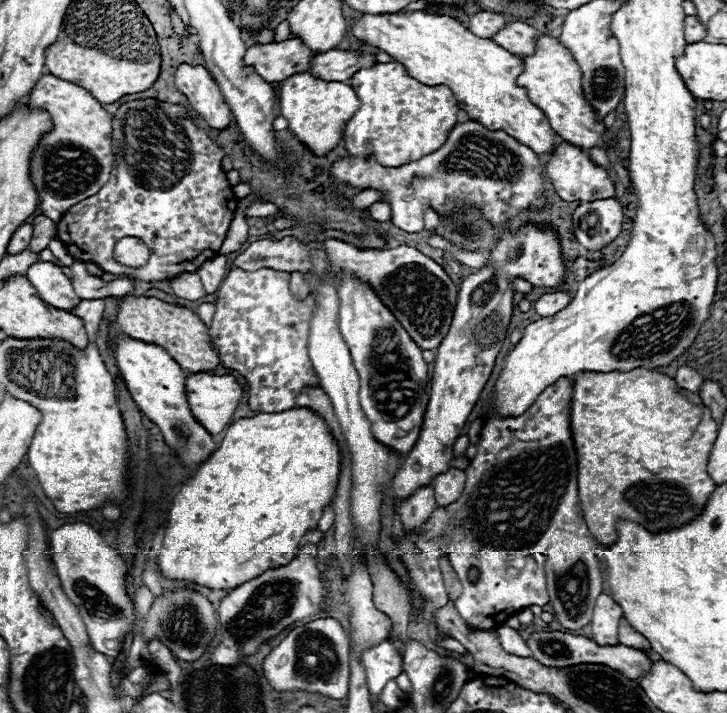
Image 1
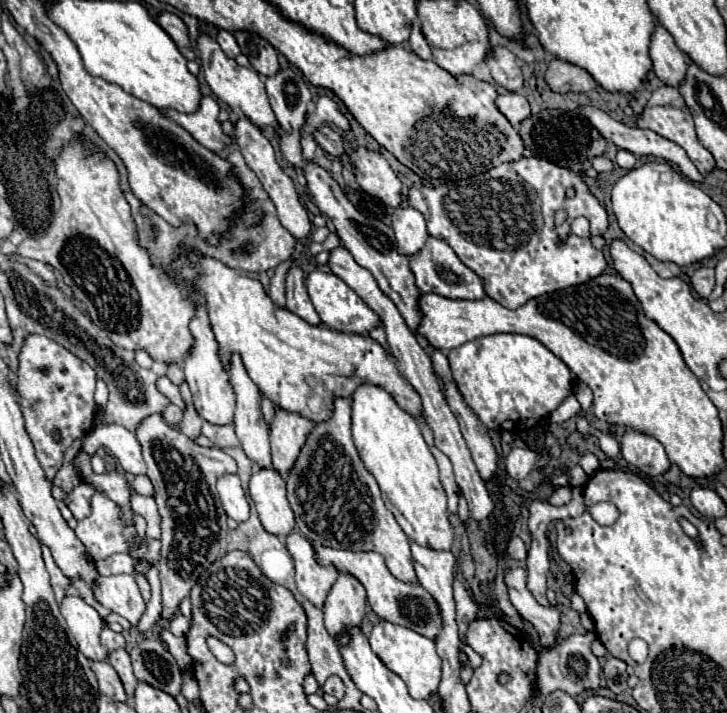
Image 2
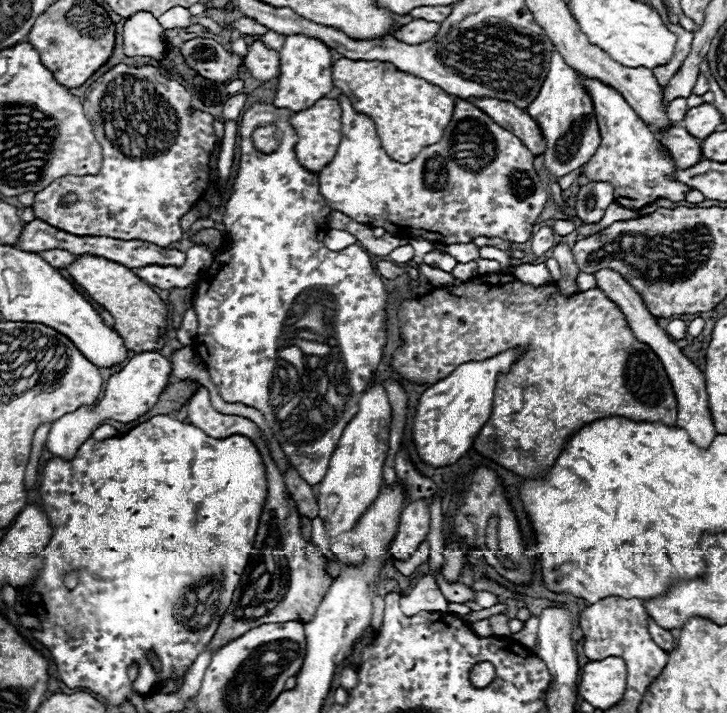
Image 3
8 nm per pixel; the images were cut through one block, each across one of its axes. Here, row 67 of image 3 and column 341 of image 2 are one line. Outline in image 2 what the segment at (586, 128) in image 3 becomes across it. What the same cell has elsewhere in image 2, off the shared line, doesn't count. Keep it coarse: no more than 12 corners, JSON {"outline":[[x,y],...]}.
{"outline":[[316,548],[320,564],[350,572],[372,610],[438,640],[438,602],[390,574],[378,552]]}

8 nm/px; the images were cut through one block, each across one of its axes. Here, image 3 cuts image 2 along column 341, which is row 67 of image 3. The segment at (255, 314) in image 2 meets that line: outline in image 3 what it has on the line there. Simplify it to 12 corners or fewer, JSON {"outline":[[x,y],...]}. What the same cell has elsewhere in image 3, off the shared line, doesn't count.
{"outline":[[340,58],[332,82],[400,164],[436,144],[452,96],[394,64]]}

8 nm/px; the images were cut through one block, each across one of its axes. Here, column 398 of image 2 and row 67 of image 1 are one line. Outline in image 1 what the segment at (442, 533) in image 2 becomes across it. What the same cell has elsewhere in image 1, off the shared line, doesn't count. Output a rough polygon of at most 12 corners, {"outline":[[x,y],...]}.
{"outline":[[364,14],[352,34],[538,156],[562,140],[524,60],[458,20]]}

